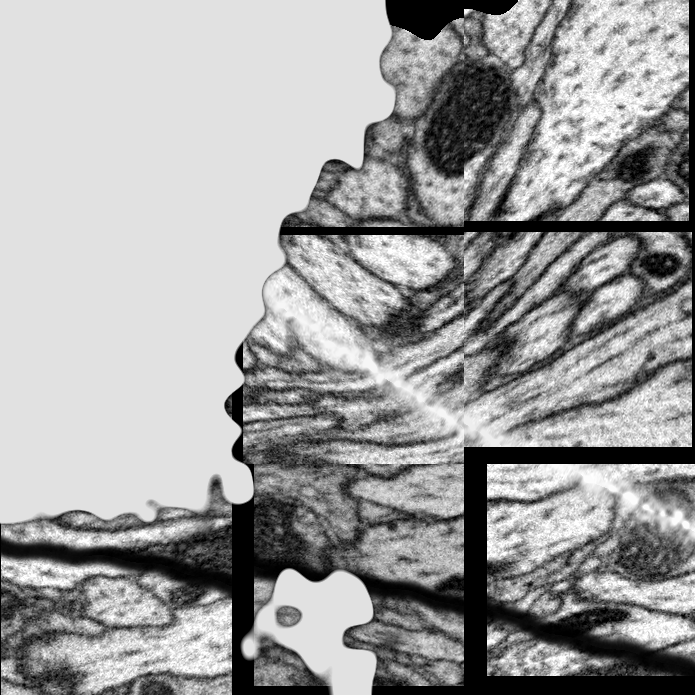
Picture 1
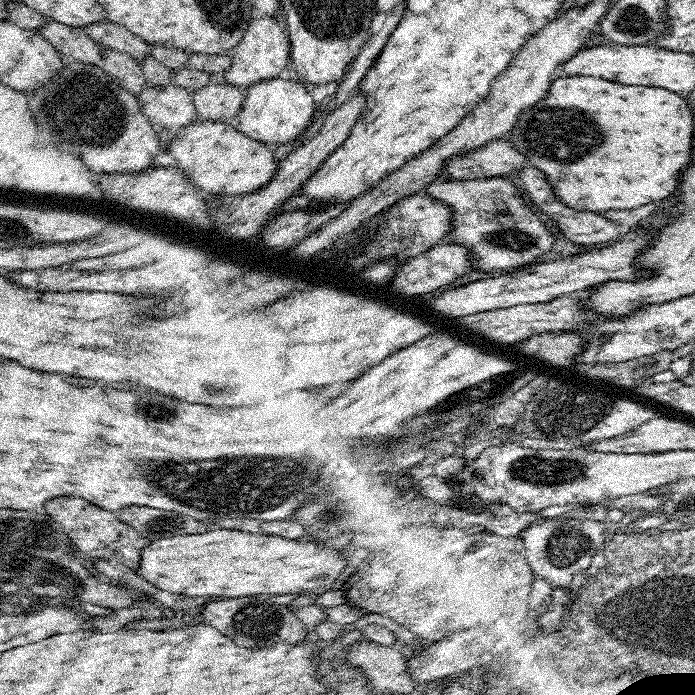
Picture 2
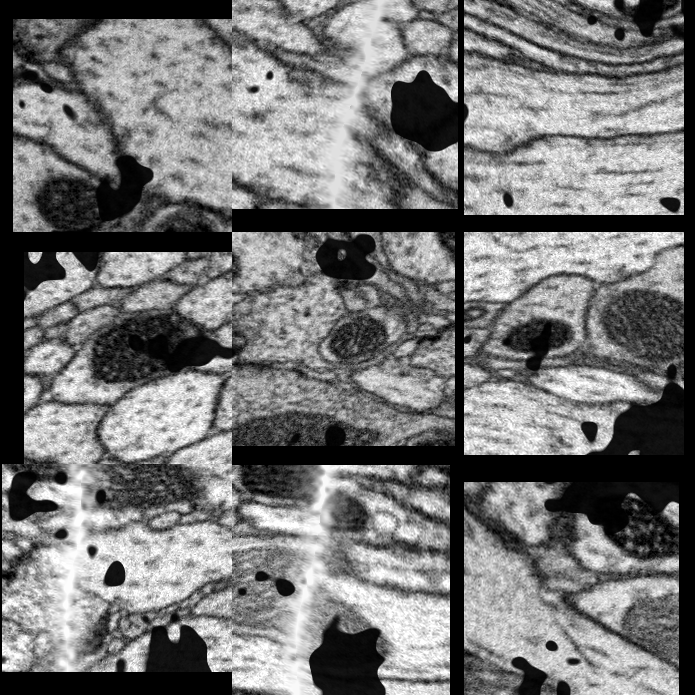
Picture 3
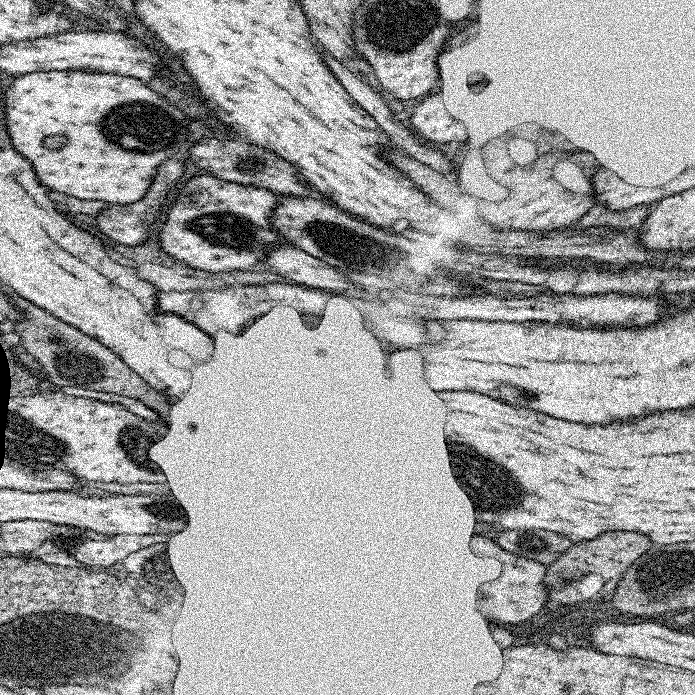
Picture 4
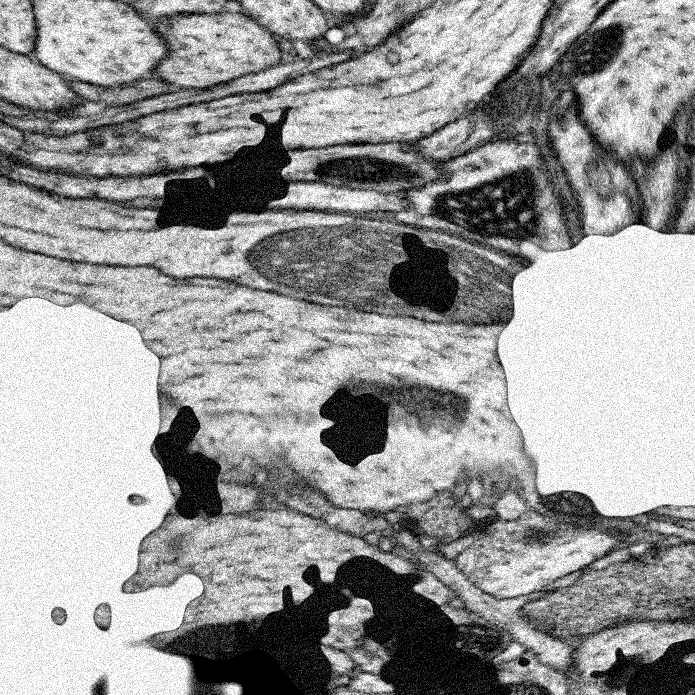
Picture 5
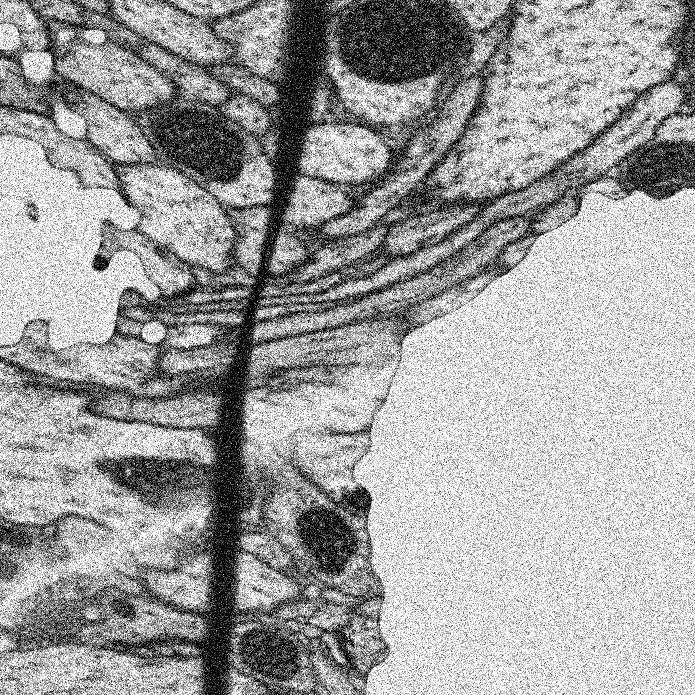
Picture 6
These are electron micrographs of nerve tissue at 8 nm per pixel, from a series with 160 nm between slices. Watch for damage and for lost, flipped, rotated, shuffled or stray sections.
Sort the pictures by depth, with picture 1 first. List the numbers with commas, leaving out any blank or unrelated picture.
1, 6, 2, 4, 3, 5

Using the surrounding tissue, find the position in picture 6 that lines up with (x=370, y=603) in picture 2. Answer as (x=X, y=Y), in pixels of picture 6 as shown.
(x=348, y=649)

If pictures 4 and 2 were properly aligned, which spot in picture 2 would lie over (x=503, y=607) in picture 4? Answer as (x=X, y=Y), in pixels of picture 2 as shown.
(x=205, y=579)

